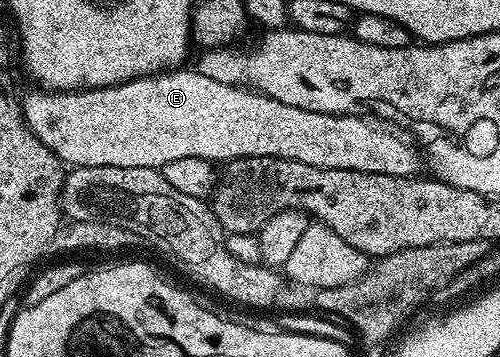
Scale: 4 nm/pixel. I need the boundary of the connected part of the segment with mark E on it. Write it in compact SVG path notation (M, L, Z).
M196 68L185 69L163 70L159 74L148 74L145 78L114 86L100 86L94 90L33 88L26 98L20 99L21 112L33 135L70 167L160 168L171 164L171 160L183 160L187 156L206 158L214 164L224 164L235 158L286 158L299 160L299 164L311 164L315 168L339 168L375 172L379 176L411 178L423 166L418 147L408 137L400 138L397 135L400 133L384 121L370 120L360 114L328 114L295 108L268 98L256 89L219 84L219 80L203 76Z

